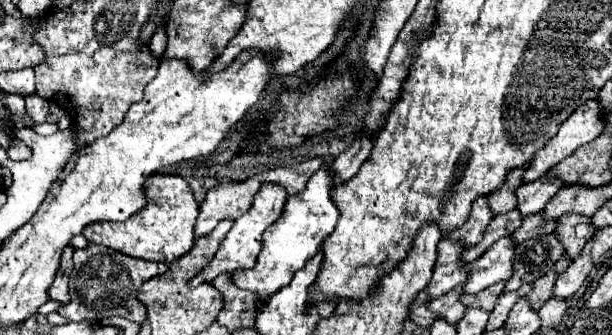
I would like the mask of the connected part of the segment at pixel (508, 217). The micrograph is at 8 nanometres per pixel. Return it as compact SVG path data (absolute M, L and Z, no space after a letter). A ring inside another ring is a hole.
M511 210L507 214L499 214L495 216L495 220L491 220L491 224L487 226L487 232L483 232L483 240L479 244L475 244L473 248L467 248L467 252L463 254L467 262L477 260L493 242L507 238L513 230L517 230L521 224L521 214L517 210Z

